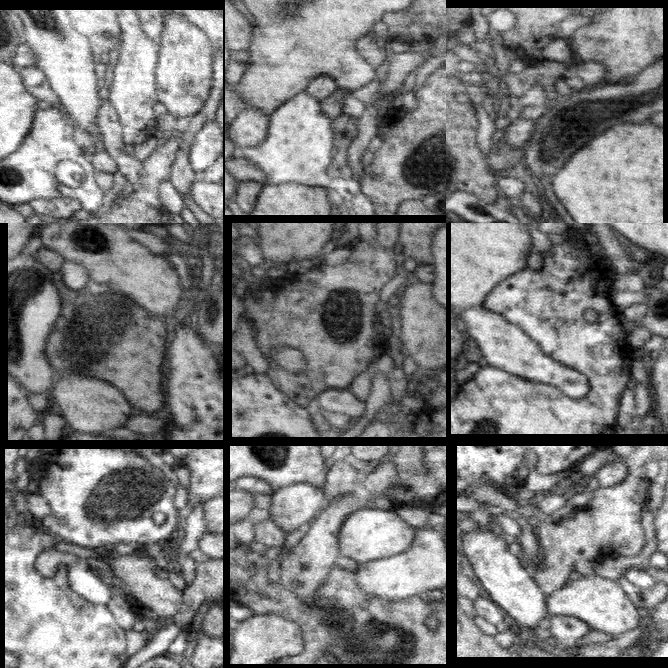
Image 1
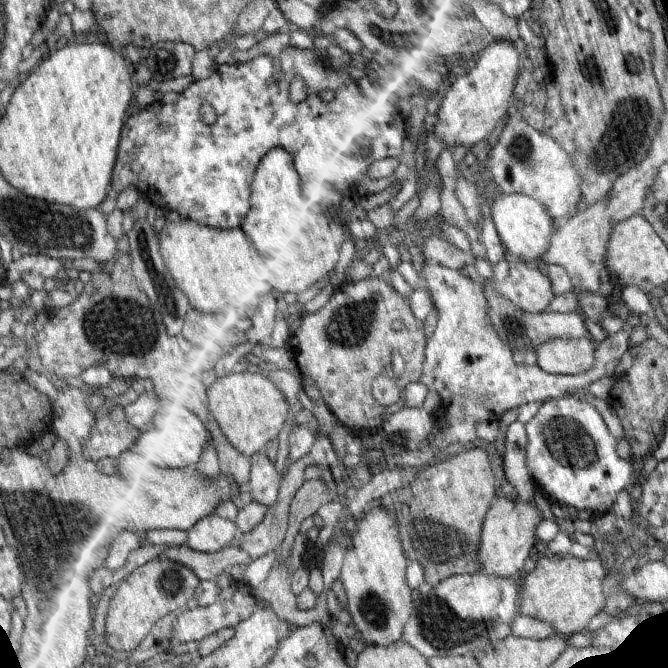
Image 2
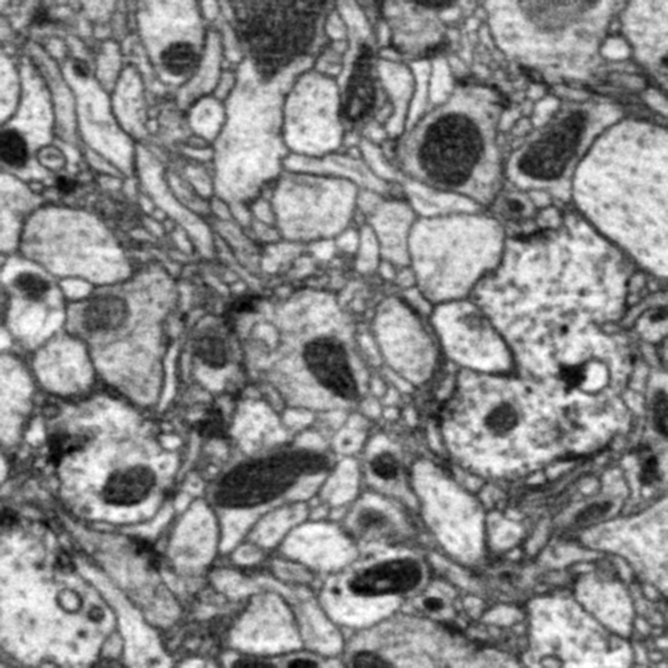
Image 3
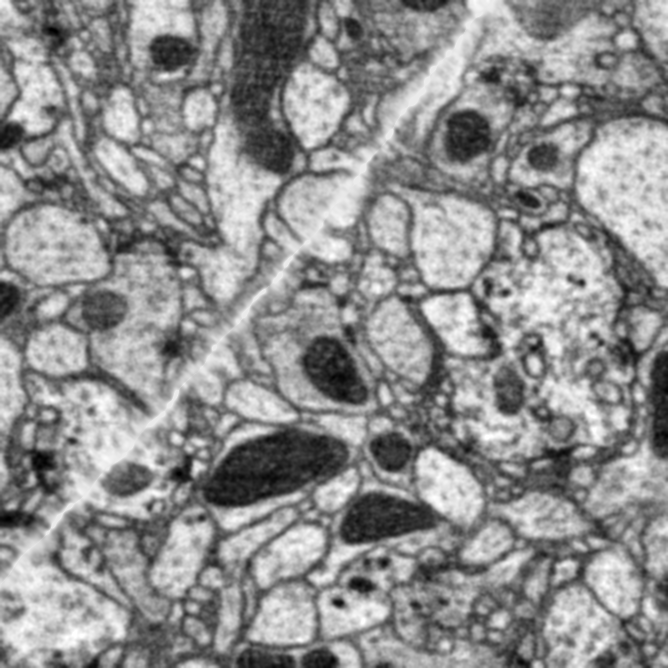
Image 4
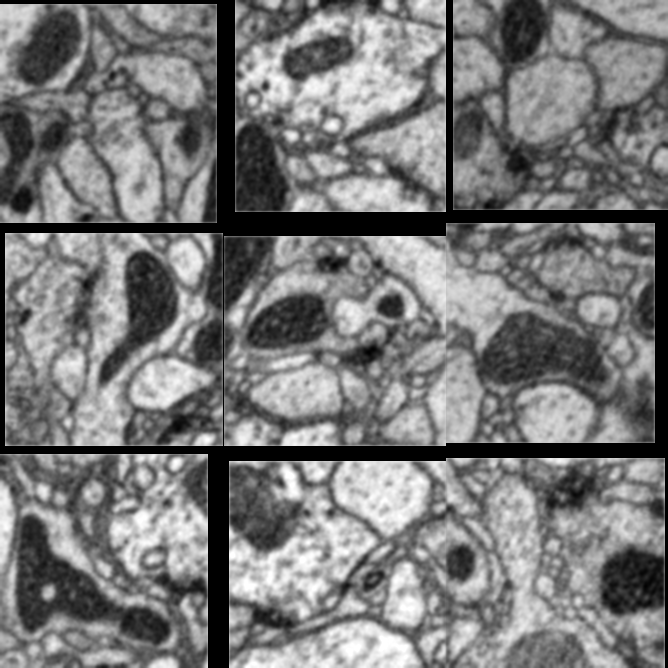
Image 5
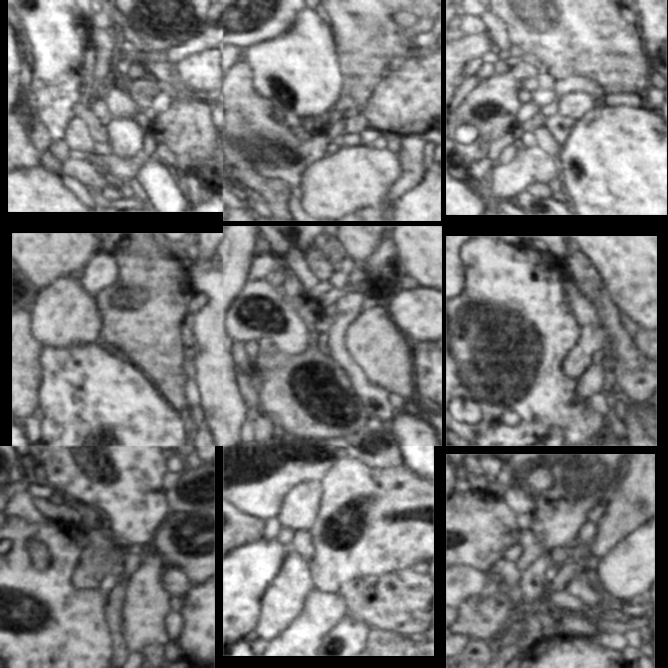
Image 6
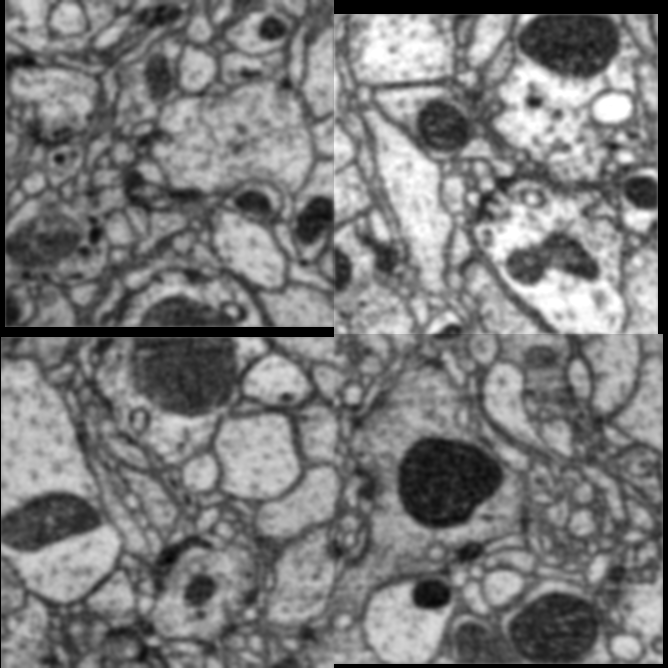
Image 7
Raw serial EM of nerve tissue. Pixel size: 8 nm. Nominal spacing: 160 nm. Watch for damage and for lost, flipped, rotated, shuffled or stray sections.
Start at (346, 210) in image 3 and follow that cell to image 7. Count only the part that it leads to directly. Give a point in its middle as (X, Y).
(320, 496)

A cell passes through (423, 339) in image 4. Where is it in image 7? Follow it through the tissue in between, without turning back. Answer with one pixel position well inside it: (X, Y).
(303, 315)

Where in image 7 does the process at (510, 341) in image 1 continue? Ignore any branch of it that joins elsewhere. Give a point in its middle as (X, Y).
(272, 378)

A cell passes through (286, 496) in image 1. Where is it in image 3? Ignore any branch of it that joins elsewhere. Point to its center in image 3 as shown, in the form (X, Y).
(271, 532)

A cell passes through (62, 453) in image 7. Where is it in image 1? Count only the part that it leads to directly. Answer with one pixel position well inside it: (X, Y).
(633, 191)

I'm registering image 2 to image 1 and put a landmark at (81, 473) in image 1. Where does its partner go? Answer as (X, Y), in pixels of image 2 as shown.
(576, 494)

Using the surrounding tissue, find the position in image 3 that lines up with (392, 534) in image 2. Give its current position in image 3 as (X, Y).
(125, 288)

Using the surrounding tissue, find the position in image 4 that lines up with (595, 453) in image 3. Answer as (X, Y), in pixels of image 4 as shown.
(599, 448)

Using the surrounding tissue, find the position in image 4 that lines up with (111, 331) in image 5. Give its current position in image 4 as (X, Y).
(420, 542)

